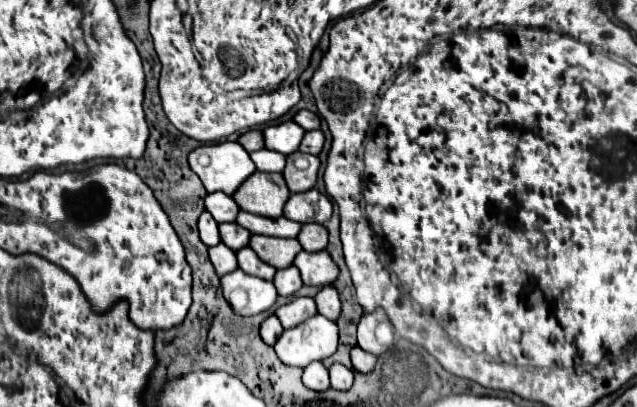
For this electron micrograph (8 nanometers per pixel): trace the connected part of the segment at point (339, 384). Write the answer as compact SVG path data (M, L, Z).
M332 364L330 368L330 386L334 390L348 390L354 384L354 372L342 364Z

